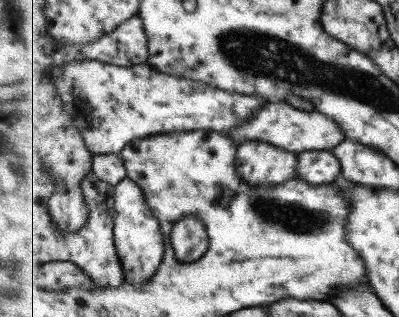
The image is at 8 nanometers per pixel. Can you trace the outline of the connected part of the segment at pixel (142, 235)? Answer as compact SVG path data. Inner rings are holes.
M128 176L116 187L115 194L115 243L118 255L121 256L125 268L126 282L133 283L135 287L150 282L165 258L165 234L161 230L158 216L154 214L153 208L149 206L145 191L140 184L134 182Z

